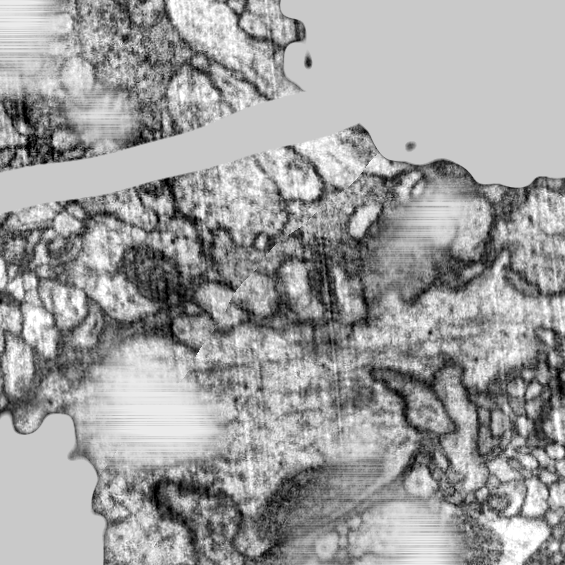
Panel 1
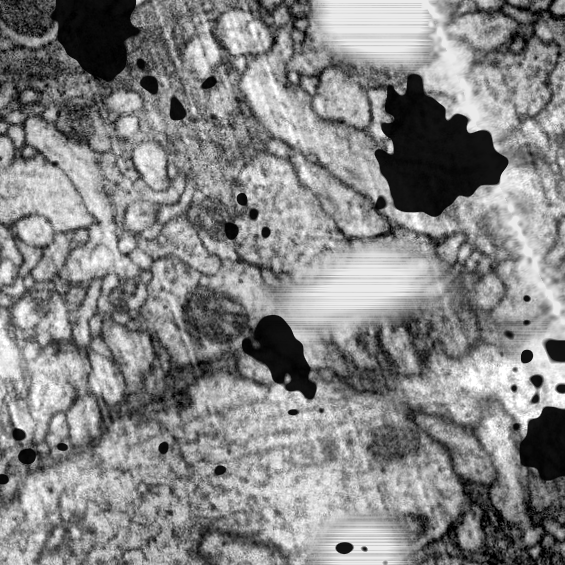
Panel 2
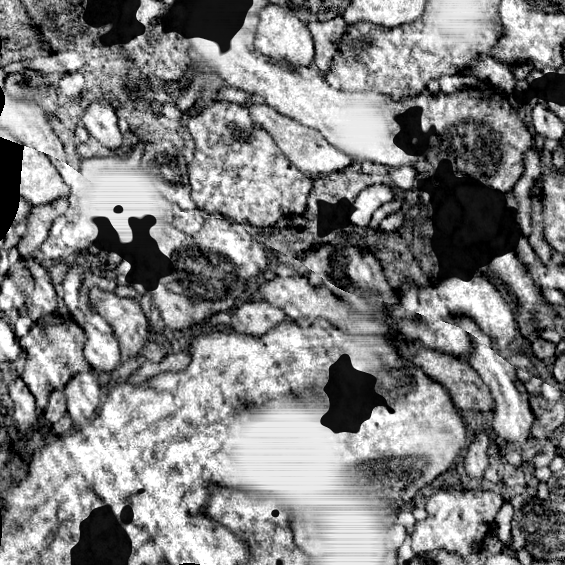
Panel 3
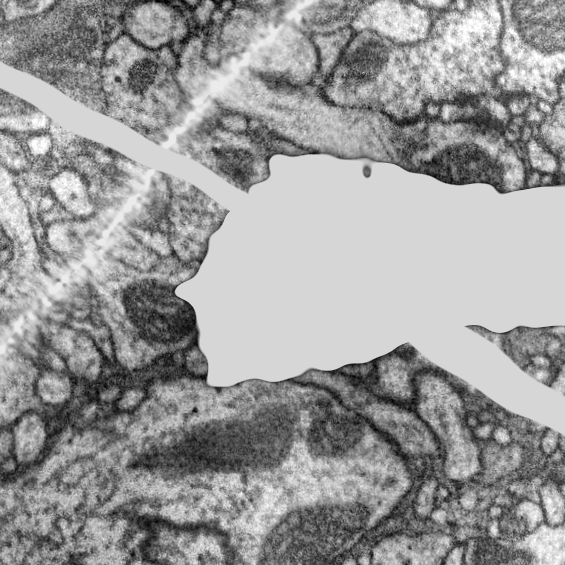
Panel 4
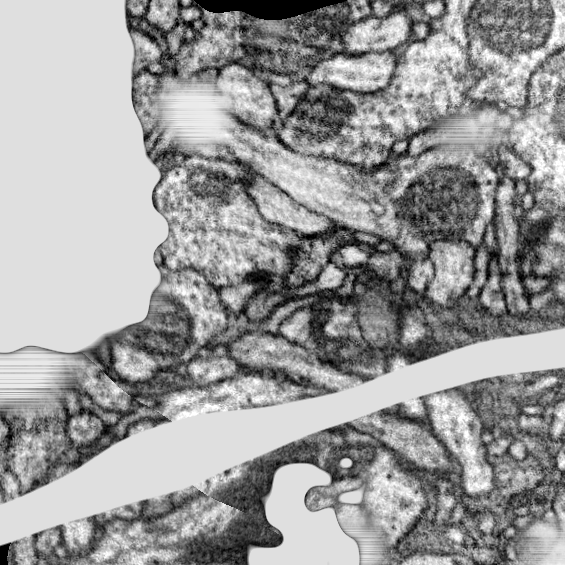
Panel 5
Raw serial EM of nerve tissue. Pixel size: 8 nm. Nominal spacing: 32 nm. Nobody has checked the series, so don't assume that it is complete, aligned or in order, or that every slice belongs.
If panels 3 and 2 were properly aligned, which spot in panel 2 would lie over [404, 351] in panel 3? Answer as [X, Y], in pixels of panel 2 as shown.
[407, 413]

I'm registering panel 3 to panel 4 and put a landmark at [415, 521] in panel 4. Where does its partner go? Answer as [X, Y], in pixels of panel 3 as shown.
[466, 476]

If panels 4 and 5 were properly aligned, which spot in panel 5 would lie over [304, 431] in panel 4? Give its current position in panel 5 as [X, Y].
[323, 462]

